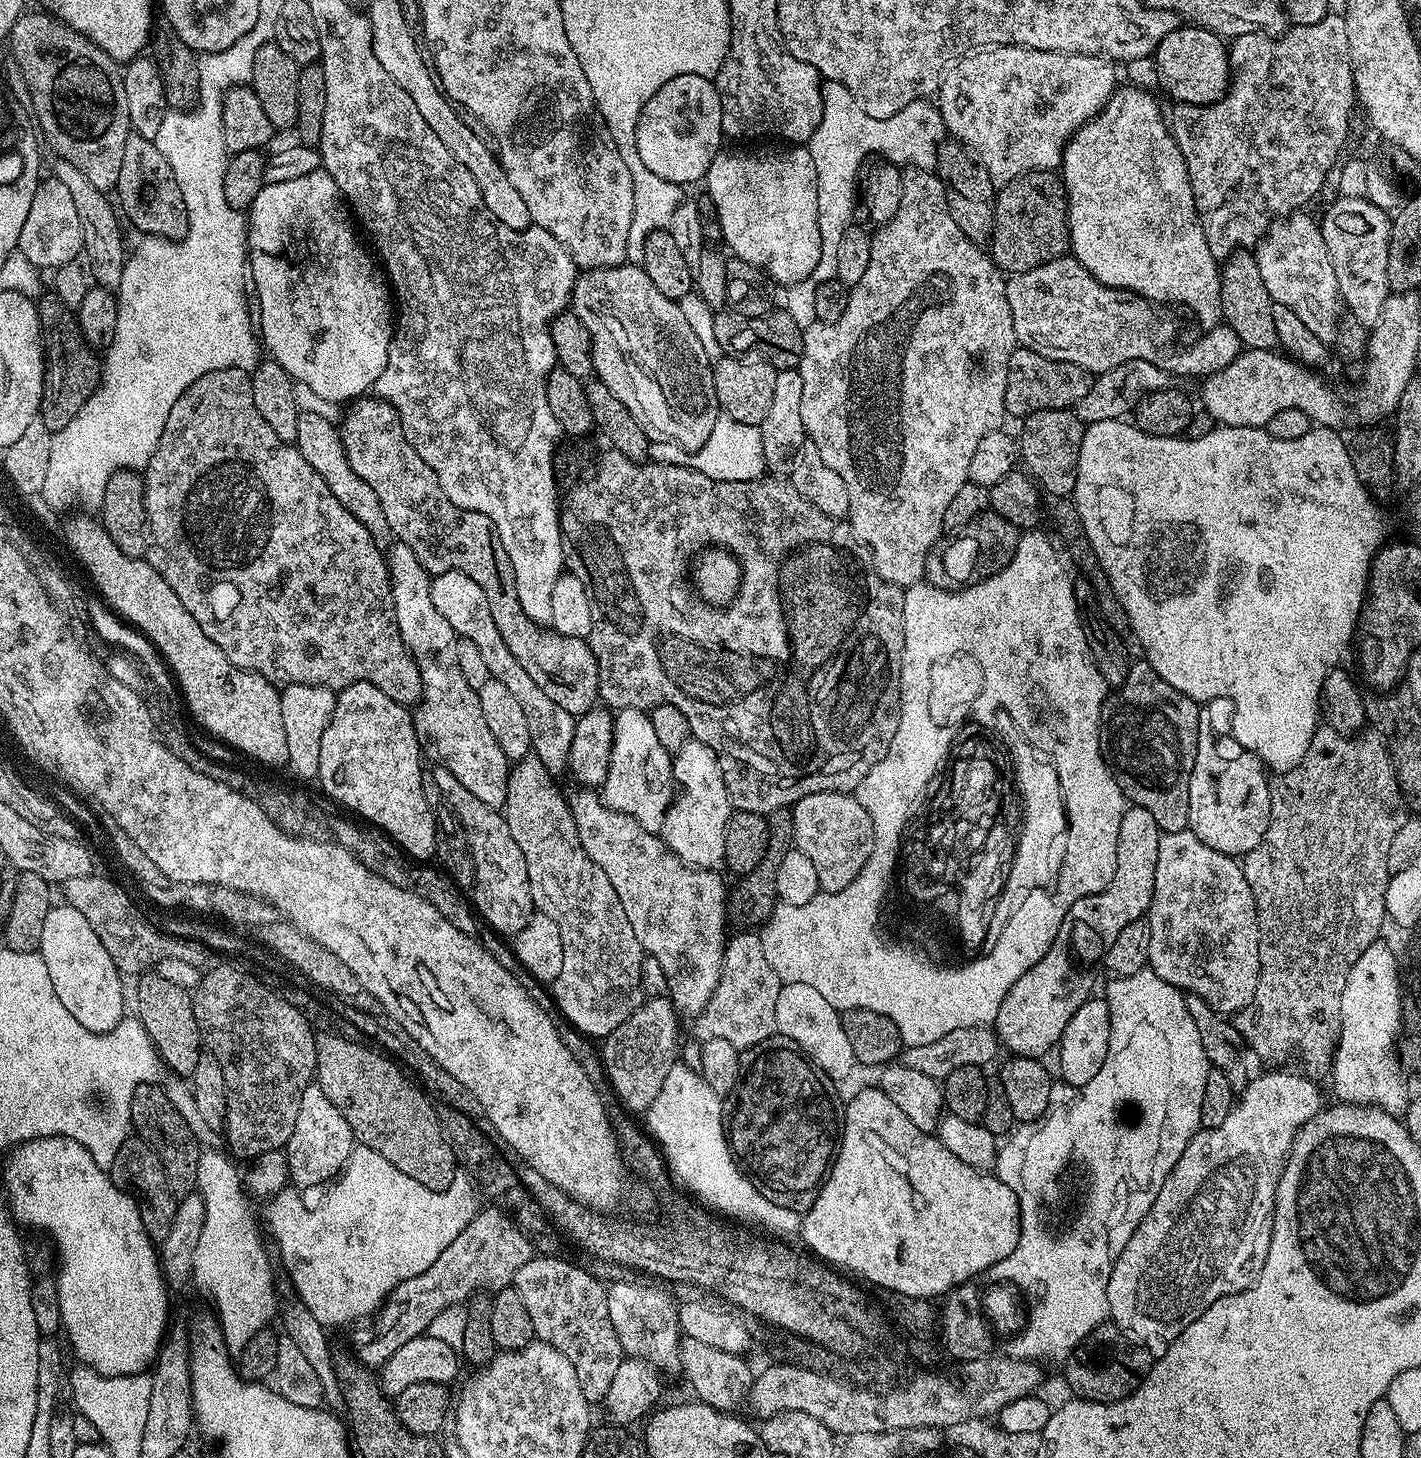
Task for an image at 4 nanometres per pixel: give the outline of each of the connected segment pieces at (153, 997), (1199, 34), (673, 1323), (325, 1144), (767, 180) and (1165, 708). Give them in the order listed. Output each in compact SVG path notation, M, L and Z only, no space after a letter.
M149 970L135 981L136 984L136 1009L141 1026L146 1030L160 1063L180 1078L191 1078L194 1066L198 1066L198 1058L202 1051L202 1041L198 1022L194 1018L192 1005L192 992L178 986L166 978L159 976L155 970Z
M1178 26L1158 42L1154 53L1156 76L1160 84L1182 104L1215 104L1228 91L1229 45L1205 26Z
M645 1283L616 1284L607 1289L610 1326L614 1326L618 1342L622 1342L625 1357L646 1360L664 1374L675 1373L680 1366L678 1351L682 1339L678 1304L663 1292L663 1287L651 1288L651 1283Z
M309 1085L303 1091L293 1133L284 1147L289 1183L308 1190L333 1181L343 1171L355 1147L355 1136L346 1118L342 1118L319 1085Z
M780 146L784 148L728 148L721 147L716 156L710 162L706 185L708 184L708 196L716 207L716 220L720 223L720 232L728 243L728 248L733 252L737 261L750 264L757 270L769 272L778 283L783 286L791 286L802 282L818 266L822 254L822 238L818 230L818 178L814 170L814 158L810 158L807 147L804 146Z
M1140 658L1138 662L1129 663L1126 682L1108 694L1100 708L1100 723L1106 726L1102 740L1106 745L1106 759L1115 773L1118 786L1124 792L1125 801L1135 807L1148 811L1158 822L1161 833L1182 832L1188 828L1190 818L1190 774L1194 770L1194 758L1198 754L1198 734L1202 717L1201 705L1192 700L1182 690L1174 690L1166 678L1159 676Z

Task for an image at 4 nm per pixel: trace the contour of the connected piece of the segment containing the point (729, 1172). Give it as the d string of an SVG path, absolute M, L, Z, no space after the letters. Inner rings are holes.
M677 1062L673 1064L670 1074L666 1074L666 1082L662 1082L658 1098L654 1098L648 1111L643 1113L642 1120L648 1135L656 1141L673 1181L680 1188L684 1187L685 1193L693 1192L705 1204L701 1204L705 1209L736 1222L745 1220L748 1224L761 1224L768 1231L765 1233L776 1238L788 1238L784 1236L791 1232L799 1233L801 1213L770 1202L766 1194L754 1187L736 1157L730 1154L725 1115L722 1097L710 1090L699 1071Z

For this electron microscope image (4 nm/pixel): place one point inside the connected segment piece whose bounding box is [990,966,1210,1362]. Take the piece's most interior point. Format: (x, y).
(1089, 1168)

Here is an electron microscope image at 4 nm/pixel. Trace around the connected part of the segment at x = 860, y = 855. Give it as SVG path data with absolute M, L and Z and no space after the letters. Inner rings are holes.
M823 792L810 794L791 805L792 836L794 846L810 858L814 870L818 870L820 887L826 892L842 890L866 866L866 858L872 853L872 816L868 809L847 792Z

